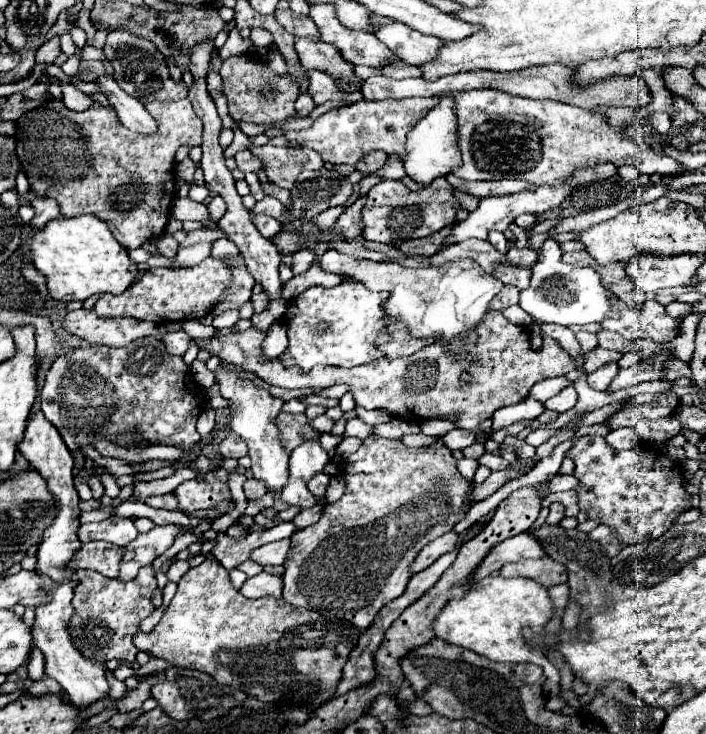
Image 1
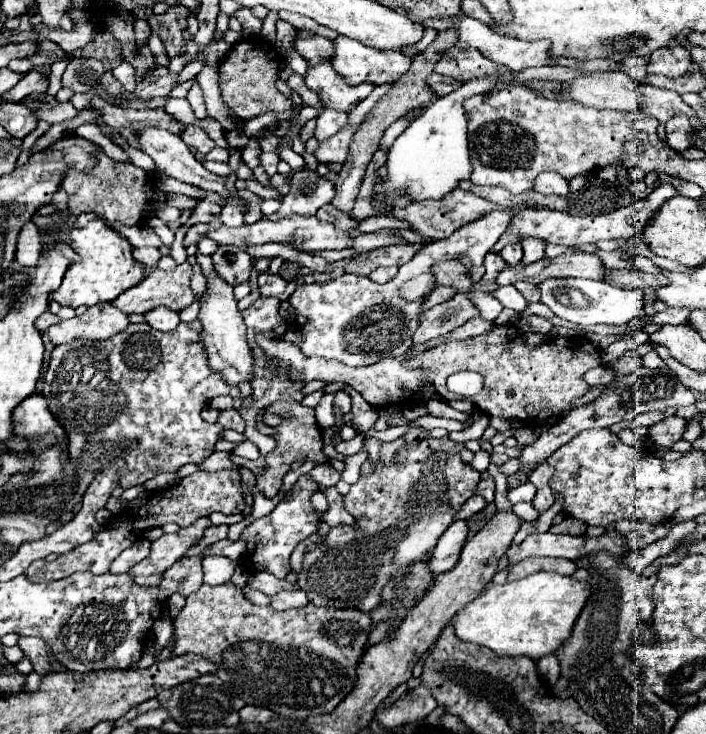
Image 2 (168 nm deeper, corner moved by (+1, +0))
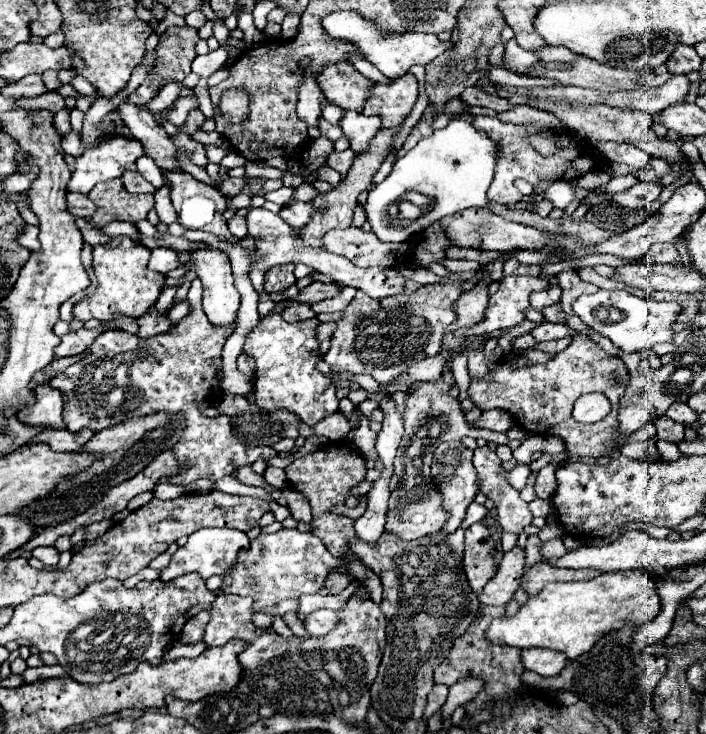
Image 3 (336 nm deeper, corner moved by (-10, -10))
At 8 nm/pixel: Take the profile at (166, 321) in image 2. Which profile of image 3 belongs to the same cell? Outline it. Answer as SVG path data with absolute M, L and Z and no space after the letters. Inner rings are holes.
M150 308L146 314L142 314L138 318L138 324L140 324L140 330L138 330L140 338L150 338L160 332L168 332L168 330L176 328L176 322L172 322L166 314L158 314L154 308Z

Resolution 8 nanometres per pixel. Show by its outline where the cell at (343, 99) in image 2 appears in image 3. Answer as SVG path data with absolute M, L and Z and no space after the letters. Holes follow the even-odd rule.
M346 110L340 126L344 130L344 136L350 140L350 148L360 154L372 140L372 136L380 130L380 116L364 116L356 110Z

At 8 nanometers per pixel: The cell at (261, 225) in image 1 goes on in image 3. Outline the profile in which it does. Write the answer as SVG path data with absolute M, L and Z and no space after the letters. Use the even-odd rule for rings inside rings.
M234 216L232 220L228 220L228 228L230 228L230 232L232 232L238 240L248 234L246 224L244 224L244 218L240 218L240 216Z

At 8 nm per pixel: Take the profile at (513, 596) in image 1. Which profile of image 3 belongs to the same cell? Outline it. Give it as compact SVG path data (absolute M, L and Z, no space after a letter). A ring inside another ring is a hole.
M644 570L600 574L588 582L548 582L514 616L494 618L486 630L486 640L512 648L550 648L566 654L568 660L588 652L598 636L604 636L622 624L648 624L660 612L656 582Z

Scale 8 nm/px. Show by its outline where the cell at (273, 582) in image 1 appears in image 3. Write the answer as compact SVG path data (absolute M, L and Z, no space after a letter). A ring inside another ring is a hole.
M316 610L316 612L308 614L302 624L304 624L308 634L324 636L336 626L336 622L338 622L338 616L334 610Z

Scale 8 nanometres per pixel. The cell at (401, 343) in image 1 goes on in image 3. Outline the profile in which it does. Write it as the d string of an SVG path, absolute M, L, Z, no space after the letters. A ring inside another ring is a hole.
M504 276L496 294L490 296L486 316L482 322L474 324L472 328L458 328L454 330L456 338L466 336L488 336L494 330L510 328L524 320L524 310L530 306L528 296L534 290L548 288L546 280L532 278L532 276Z

